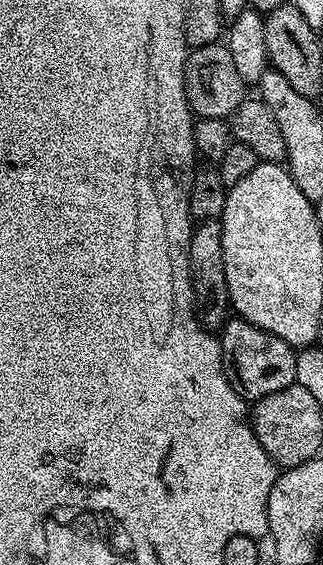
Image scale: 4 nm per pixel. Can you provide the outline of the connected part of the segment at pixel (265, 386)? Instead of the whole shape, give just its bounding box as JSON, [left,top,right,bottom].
[218,316,297,400]

